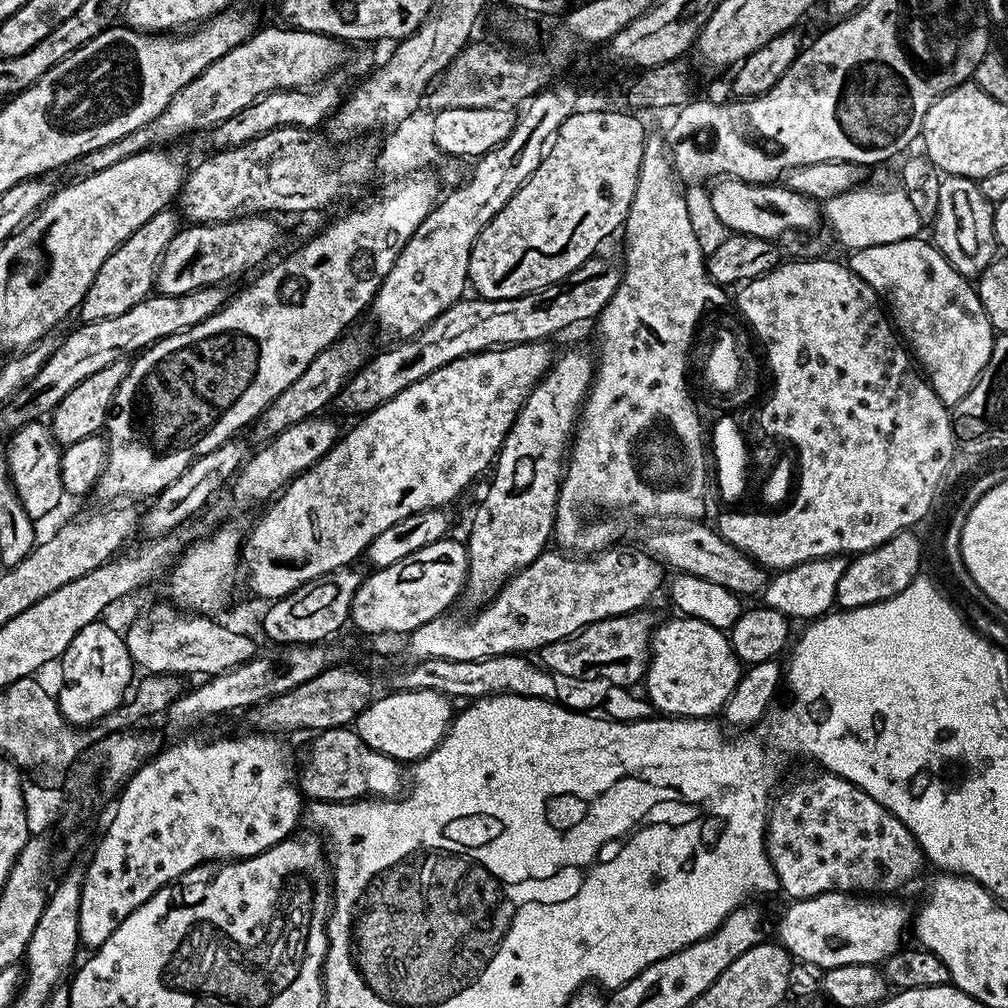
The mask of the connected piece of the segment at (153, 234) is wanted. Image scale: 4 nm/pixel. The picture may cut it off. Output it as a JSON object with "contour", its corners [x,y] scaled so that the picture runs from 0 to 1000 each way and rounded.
{"contour":[[[164,208],[153,212],[145,224],[137,224],[137,228],[133,228],[133,232],[129,232],[129,236],[125,236],[125,240],[121,240],[121,244],[117,244],[113,252],[101,260],[101,264],[97,264],[97,272],[93,272],[93,280],[89,280],[77,307],[77,313],[80,313],[78,316],[82,320],[117,315],[117,312],[125,312],[129,304],[137,304],[137,300],[152,293],[155,266],[163,255],[165,244],[169,244],[177,229],[176,211],[172,210]]]}

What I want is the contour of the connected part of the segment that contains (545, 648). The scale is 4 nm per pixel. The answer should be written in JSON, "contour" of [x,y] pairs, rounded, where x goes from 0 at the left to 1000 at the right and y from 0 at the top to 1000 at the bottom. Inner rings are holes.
{"contour":[[[643,605],[622,607],[616,611],[602,611],[583,619],[568,631],[540,639],[534,644],[534,655],[539,662],[561,676],[600,674],[615,682],[626,684],[634,680],[643,666],[645,632],[649,626]]]}

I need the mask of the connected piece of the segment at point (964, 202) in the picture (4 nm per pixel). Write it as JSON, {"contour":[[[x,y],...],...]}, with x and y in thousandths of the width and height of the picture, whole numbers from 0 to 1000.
{"contour":[[[938,174],[931,188],[929,227],[923,233],[924,241],[939,256],[942,264],[946,264],[946,268],[961,276],[971,275],[990,254],[987,215],[986,202],[975,194],[969,180],[957,175]]]}

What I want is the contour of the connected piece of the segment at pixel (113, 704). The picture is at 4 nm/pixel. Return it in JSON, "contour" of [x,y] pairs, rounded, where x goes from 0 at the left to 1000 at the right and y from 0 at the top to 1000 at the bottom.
{"contour":[[[98,615],[87,618],[70,634],[69,641],[63,647],[58,661],[62,663],[62,681],[56,691],[60,706],[65,715],[75,721],[86,720],[120,701],[121,690],[133,668],[133,660],[125,644],[124,635],[119,625]]]}

